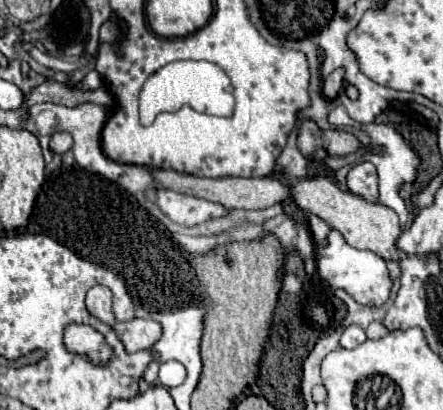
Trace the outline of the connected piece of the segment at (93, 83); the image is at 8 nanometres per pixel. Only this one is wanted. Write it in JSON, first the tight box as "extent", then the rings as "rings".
{"extent":[75,71,103,89],"rings":[[[89,71],[87,73],[87,77],[79,83],[79,85],[75,85],[77,89],[99,89],[99,87],[103,87],[103,77],[97,73],[97,71]]]}

